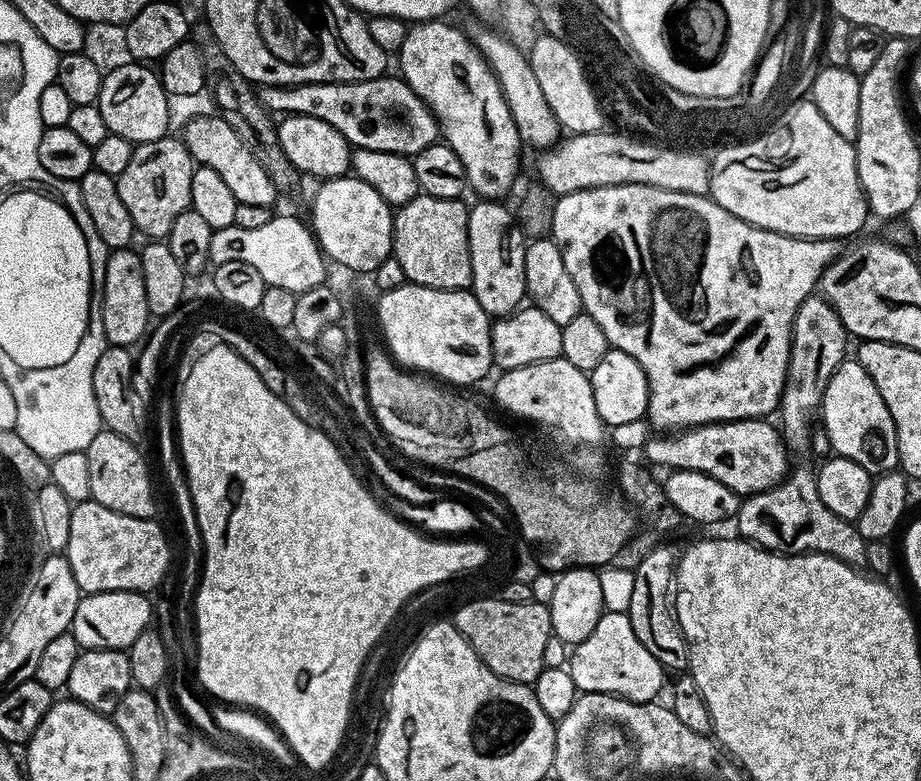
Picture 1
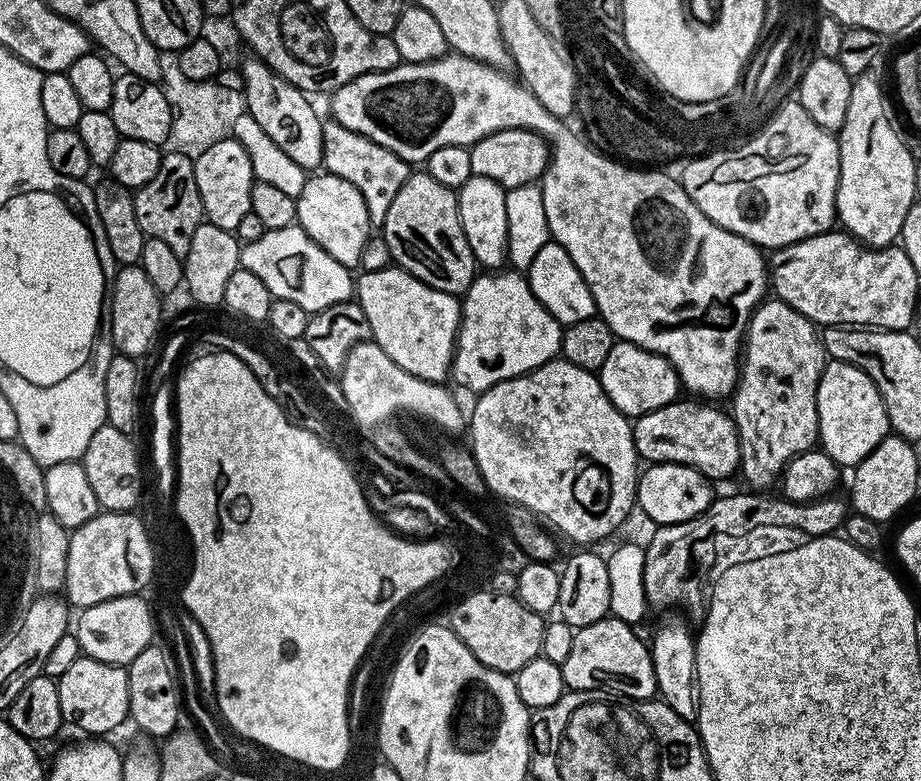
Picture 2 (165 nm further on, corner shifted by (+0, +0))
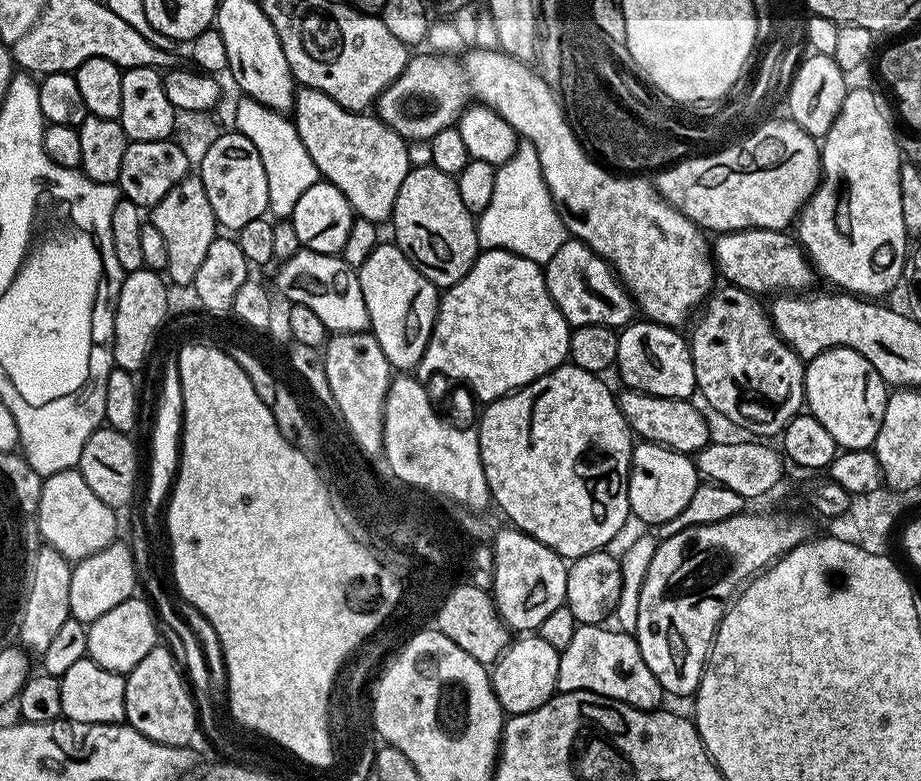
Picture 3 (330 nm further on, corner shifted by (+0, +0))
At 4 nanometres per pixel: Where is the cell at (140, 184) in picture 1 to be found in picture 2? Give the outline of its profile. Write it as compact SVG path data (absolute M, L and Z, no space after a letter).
M165 151L160 158L158 174L154 174L146 186L135 189L134 214L138 214L138 226L142 226L145 237L159 238L174 250L174 254L183 258L190 250L194 230L206 220L202 194L198 194L198 182L194 178L193 157Z

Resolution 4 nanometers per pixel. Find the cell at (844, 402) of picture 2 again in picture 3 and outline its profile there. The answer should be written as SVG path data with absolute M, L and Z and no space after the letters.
M831 348L818 354L818 358L807 361L804 370L807 411L830 432L830 437L841 449L871 449L875 445L889 395L889 385L860 352Z

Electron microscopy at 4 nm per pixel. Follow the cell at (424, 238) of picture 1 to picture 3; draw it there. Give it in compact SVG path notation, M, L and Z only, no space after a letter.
M431 164L409 167L398 198L394 198L390 227L402 254L437 289L454 286L474 266L481 251L476 225L474 214L466 210L462 194L458 194L455 176L442 174Z

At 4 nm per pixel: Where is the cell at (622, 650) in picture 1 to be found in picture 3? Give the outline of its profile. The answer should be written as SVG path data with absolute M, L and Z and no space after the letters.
M582 624L577 627L570 646L566 646L566 650L560 653L557 689L562 692L593 692L635 708L659 709L660 699L665 699L666 693L658 678L654 678L650 666L646 666L640 648L636 645L635 635L608 627L598 624Z

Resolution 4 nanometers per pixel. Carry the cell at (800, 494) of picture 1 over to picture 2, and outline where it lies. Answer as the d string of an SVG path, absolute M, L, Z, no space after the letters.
M775 298L765 299L756 307L744 334L740 378L730 397L730 415L740 434L739 471L742 476L744 472L744 480L752 490L768 490L764 488L781 479L784 468L795 456L811 452L817 447L820 427L816 391L825 363L824 341L817 325L811 320Z

